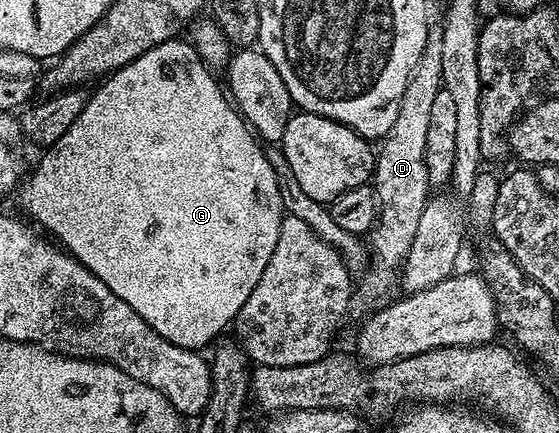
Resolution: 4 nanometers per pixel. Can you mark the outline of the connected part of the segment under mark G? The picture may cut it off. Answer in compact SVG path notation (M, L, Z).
M177 38L175 40L167 40L158 46L154 46L150 50L146 50L146 54L142 54L138 58L134 58L134 62L130 62L126 66L122 66L117 72L112 73L99 85L100 88L95 93L89 95L86 106L82 110L82 114L78 114L78 118L74 118L74 122L70 122L70 130L66 130L66 134L62 134L62 138L58 138L58 142L54 142L43 153L44 157L36 164L36 169L32 172L32 177L24 184L24 208L49 232L52 236L57 236L59 247L67 252L69 256L74 256L76 261L84 268L89 270L98 277L102 282L106 282L106 286L110 286L110 290L114 290L114 294L118 294L118 298L122 298L122 302L126 302L126 306L140 315L141 318L162 338L166 338L166 342L174 342L174 346L182 346L183 348L191 348L193 350L204 350L209 347L221 335L220 331L224 327L231 325L235 321L236 315L242 310L242 306L246 306L246 298L250 298L250 294L254 294L254 286L258 286L258 278L262 278L262 270L266 270L266 262L270 262L270 254L274 254L274 246L278 242L278 230L282 230L282 222L286 215L284 211L284 203L282 202L282 194L278 190L278 178L274 174L274 170L268 161L268 153L262 147L261 141L257 139L251 128L245 124L244 119L240 117L240 113L236 111L236 105L226 95L225 89L215 80L213 69L207 68L202 62L202 58L192 49L191 43L187 39Z

